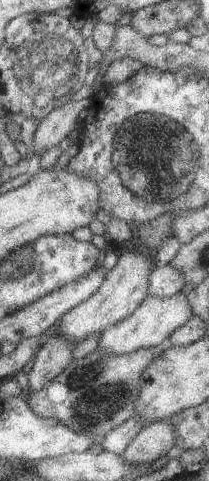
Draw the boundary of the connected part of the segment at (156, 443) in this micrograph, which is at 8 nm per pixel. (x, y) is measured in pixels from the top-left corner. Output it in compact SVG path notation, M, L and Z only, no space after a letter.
M169 420L150 422L126 447L122 456L132 464L153 463L176 445L177 432Z

